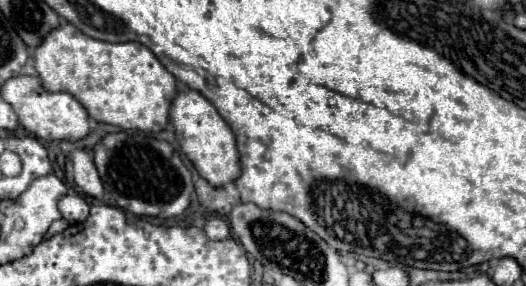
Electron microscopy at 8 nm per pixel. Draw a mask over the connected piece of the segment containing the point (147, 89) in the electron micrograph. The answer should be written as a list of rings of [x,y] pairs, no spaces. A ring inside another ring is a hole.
[[[62,24],[36,48],[34,62],[46,90],[70,92],[96,122],[148,134],[164,130],[170,122],[170,106],[178,94],[176,78],[140,42],[102,42]]]

